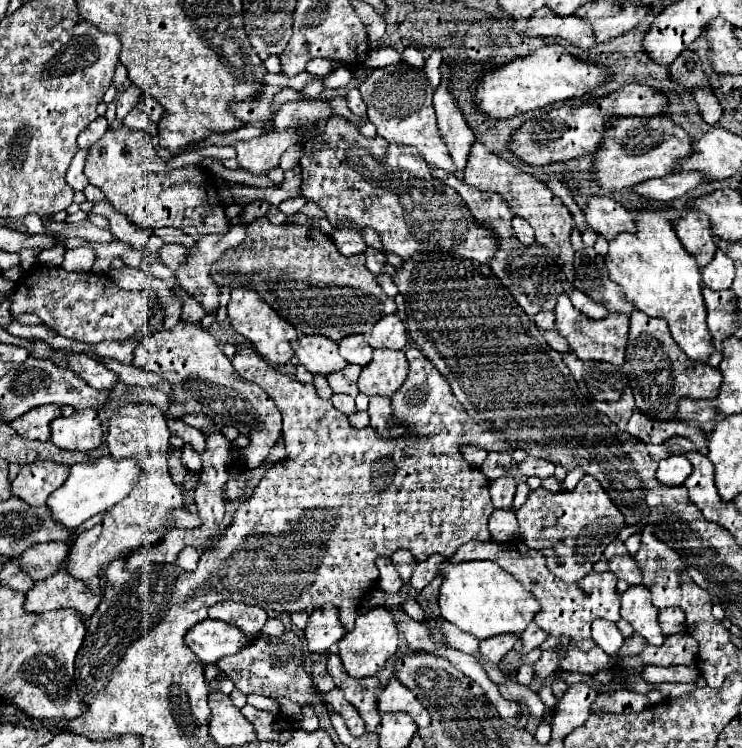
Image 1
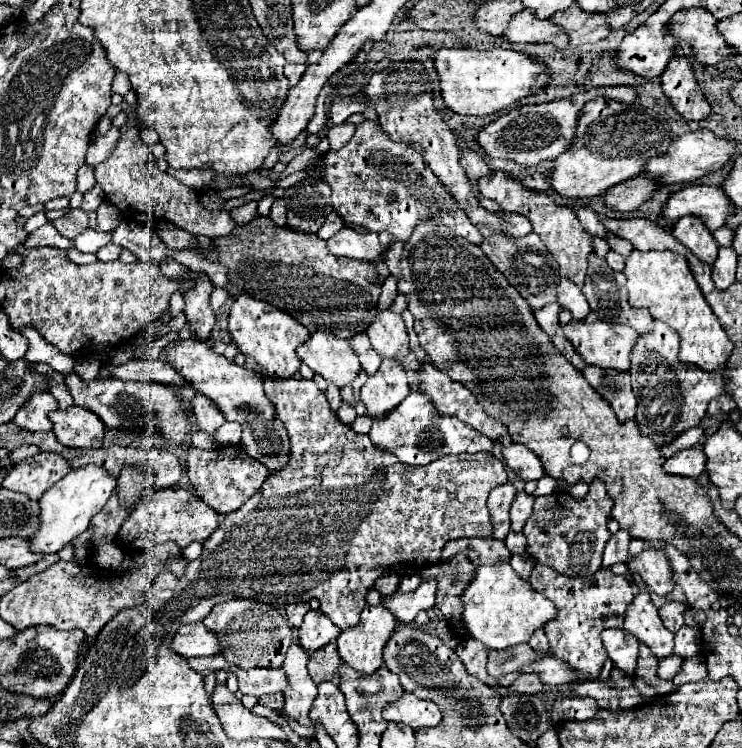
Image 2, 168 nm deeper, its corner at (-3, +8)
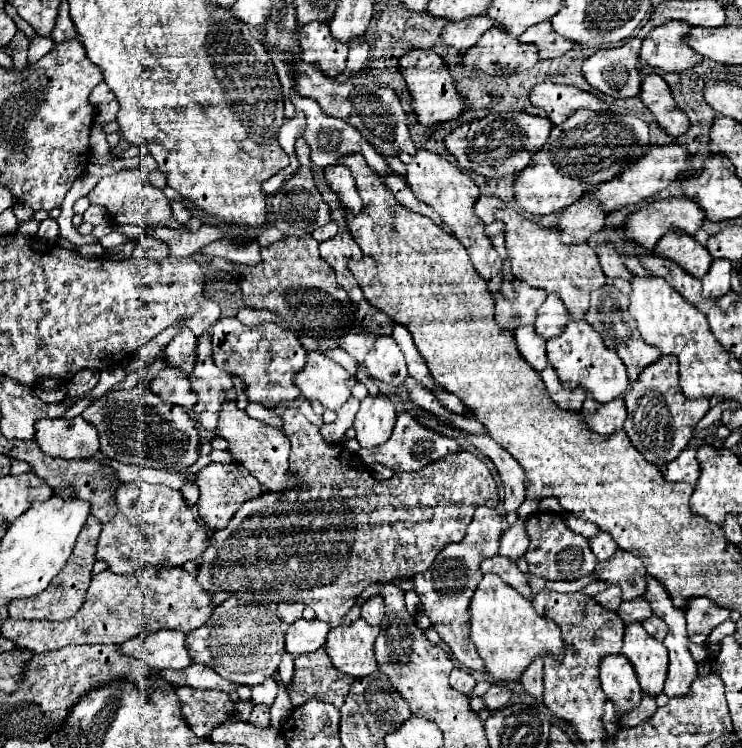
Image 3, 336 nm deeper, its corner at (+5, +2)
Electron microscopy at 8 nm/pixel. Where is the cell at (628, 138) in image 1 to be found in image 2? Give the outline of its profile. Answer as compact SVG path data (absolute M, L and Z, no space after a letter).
M606 97L592 99L578 113L574 143L568 151L550 161L548 185L560 197L584 199L602 195L602 191L608 191L616 183L638 177L646 159L662 155L670 141L670 129L662 127L662 121L654 119L638 103L626 105Z

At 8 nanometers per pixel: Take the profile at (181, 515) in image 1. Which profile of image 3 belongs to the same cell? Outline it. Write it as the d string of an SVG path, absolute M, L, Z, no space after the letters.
M132 481L118 489L116 503L118 513L102 527L96 547L96 559L104 559L112 573L132 573L146 565L182 567L186 561L198 559L208 547L206 525L202 525L196 507L188 505L180 491L166 485Z

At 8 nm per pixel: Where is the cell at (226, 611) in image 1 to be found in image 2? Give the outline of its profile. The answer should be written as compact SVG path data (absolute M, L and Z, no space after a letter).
M232 599L220 605L214 605L210 615L202 621L218 637L220 655L234 667L252 669L252 667L282 667L288 647L294 641L294 631L272 605L260 603L254 599Z

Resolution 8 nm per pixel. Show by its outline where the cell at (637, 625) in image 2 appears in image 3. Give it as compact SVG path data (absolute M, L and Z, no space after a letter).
M634 621L626 625L622 653L634 665L640 687L650 695L658 695L666 681L666 647L654 637L650 637L646 629L640 625L640 621Z

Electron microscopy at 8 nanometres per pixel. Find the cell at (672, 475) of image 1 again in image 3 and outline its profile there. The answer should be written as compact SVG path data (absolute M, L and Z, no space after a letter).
M684 449L674 461L670 461L670 465L662 467L662 475L666 481L684 481L694 485L700 477L700 465L696 459L696 451Z

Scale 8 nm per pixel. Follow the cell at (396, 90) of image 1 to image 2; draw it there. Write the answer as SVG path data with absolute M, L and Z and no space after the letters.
M404 61L404 69L392 67L392 69L378 71L370 77L366 91L374 103L374 109L378 113L378 121L380 121L380 127L384 129L384 133L396 143L420 145L422 159L434 171L438 181L450 191L450 195L456 199L458 207L462 207L462 211L468 215L468 219L474 225L488 225L494 233L500 233L498 215L490 213L478 205L478 201L472 193L472 187L468 183L468 177L460 165L462 149L460 149L454 133L440 119L440 113L434 109L432 81L424 69L424 65L416 63L416 61Z

